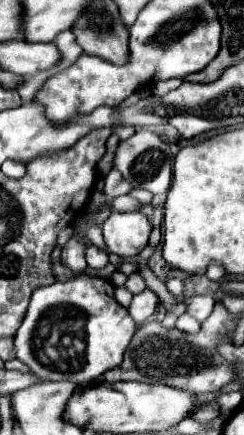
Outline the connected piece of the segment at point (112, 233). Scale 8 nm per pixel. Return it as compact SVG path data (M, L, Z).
M138 210L124 214L112 212L102 224L102 228L108 252L118 254L122 258L132 258L140 254L146 248L152 232L150 220Z

